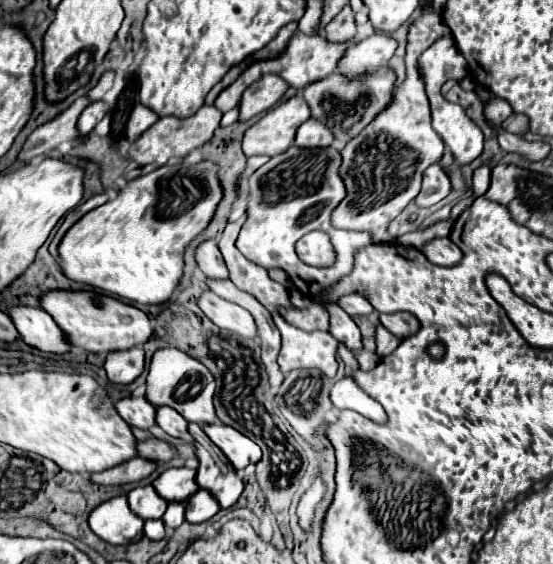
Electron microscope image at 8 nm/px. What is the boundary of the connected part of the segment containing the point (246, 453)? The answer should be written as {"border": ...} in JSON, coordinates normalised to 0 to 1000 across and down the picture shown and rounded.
{"border":[[[373,752],[369,766],[409,805],[427,833],[441,833],[448,823],[463,823],[474,812],[470,791],[416,755]]]}

